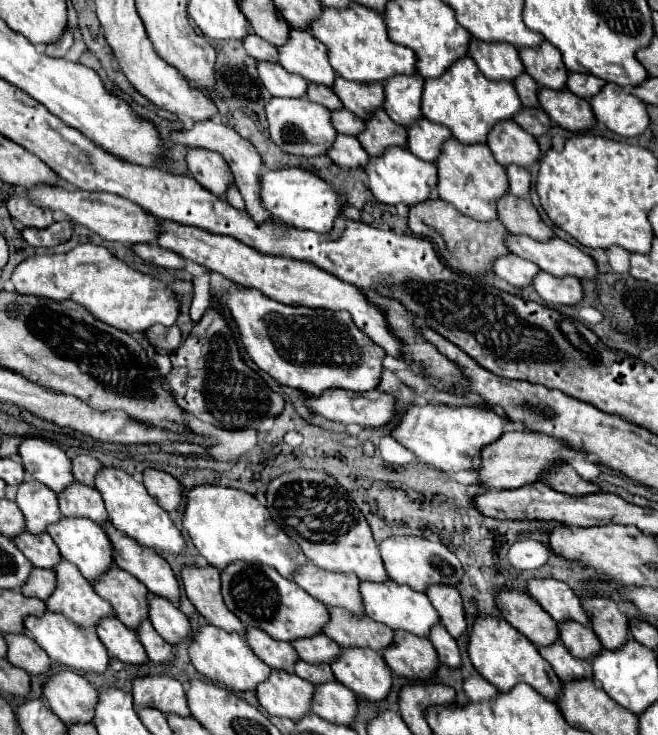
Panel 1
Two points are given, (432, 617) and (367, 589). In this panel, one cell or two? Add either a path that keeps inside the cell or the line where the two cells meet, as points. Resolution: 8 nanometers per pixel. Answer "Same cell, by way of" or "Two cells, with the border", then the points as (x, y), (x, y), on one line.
Same cell, by way of (391, 605), (377, 598)

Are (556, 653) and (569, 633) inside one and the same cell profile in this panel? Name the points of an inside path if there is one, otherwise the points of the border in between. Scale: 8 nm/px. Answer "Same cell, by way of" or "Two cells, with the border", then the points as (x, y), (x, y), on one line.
Two cells, with the border (559, 641), (564, 644), (572, 656), (591, 661)

